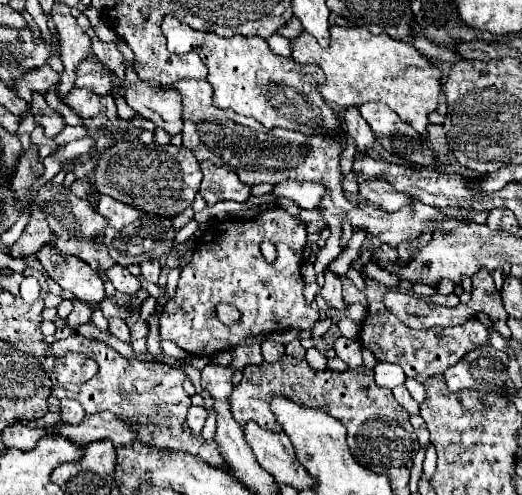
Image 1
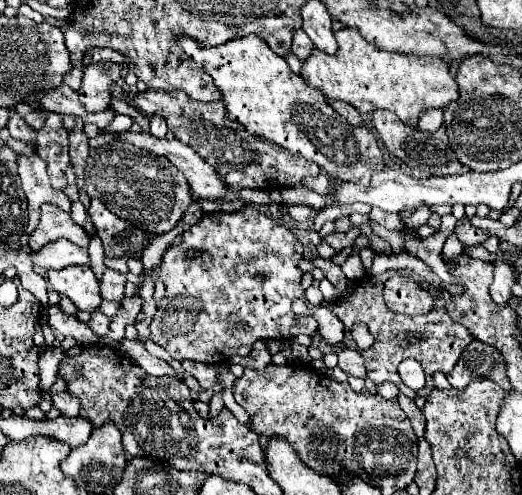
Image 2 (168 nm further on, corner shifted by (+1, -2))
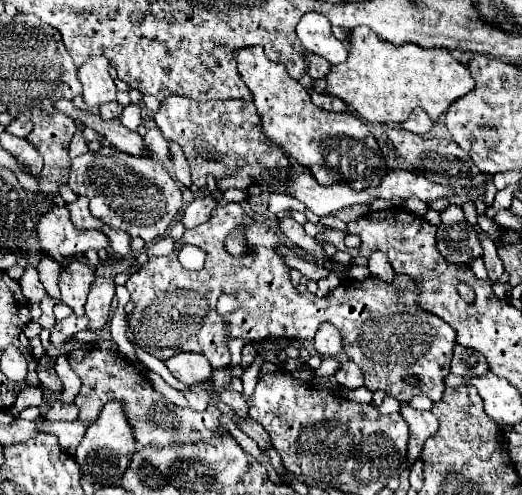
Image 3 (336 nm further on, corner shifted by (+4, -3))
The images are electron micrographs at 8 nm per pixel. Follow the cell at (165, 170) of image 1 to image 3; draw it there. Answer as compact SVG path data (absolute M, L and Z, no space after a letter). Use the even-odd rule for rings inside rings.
M112 147L76 157L70 167L68 185L76 195L90 199L90 211L96 219L126 231L130 237L140 237L146 243L162 237L182 207L182 191L162 163L150 161L148 157L126 155Z

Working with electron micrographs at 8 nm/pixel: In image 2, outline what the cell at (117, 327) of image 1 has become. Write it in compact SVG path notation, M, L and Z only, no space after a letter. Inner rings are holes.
M93 312L91 314L91 320L89 320L89 328L97 334L97 336L107 336L109 332L111 332L111 328L109 328L109 324L111 324L111 320L103 314L103 312Z

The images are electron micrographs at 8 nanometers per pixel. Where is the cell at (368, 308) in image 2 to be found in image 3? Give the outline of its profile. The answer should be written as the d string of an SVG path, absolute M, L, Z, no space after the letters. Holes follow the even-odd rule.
M238 203L218 207L210 221L188 229L176 247L186 243L206 251L206 265L200 271L184 269L178 261L178 253L172 253L168 257L150 257L150 261L126 281L134 303L128 327L134 333L134 343L148 355L166 361L166 357L182 351L202 353L212 367L218 369L230 363L228 337L244 339L246 343L282 337L312 340L320 323L332 323L342 333L344 351L362 369L370 391L380 389L400 403L420 393L432 401L442 399L446 389L444 379L450 375L456 333L440 317L416 305L418 287L410 283L410 277L396 275L394 283L384 283L376 277L364 281L346 277L340 287L322 299L310 291L298 293L290 281L284 259L274 251L274 247L282 243L280 237L264 223L248 217ZM242 225L246 227L248 247L254 247L254 253L232 257L224 247L224 239ZM222 293L234 295L240 301L240 309L224 317L218 315L216 299ZM406 377L418 377L418 385L408 385L404 381Z

